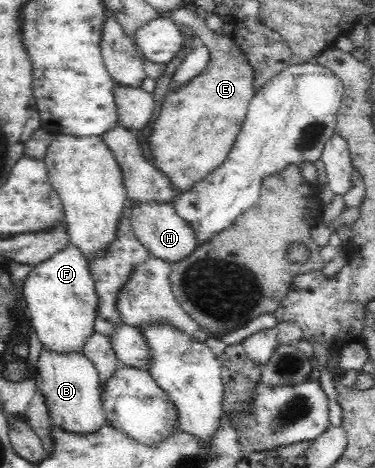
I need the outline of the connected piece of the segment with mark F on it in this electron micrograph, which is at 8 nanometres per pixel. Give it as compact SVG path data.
M68 242L62 250L33 266L21 293L28 307L29 322L42 346L56 352L82 353L86 337L94 331L98 297L90 277L89 261L76 244Z

